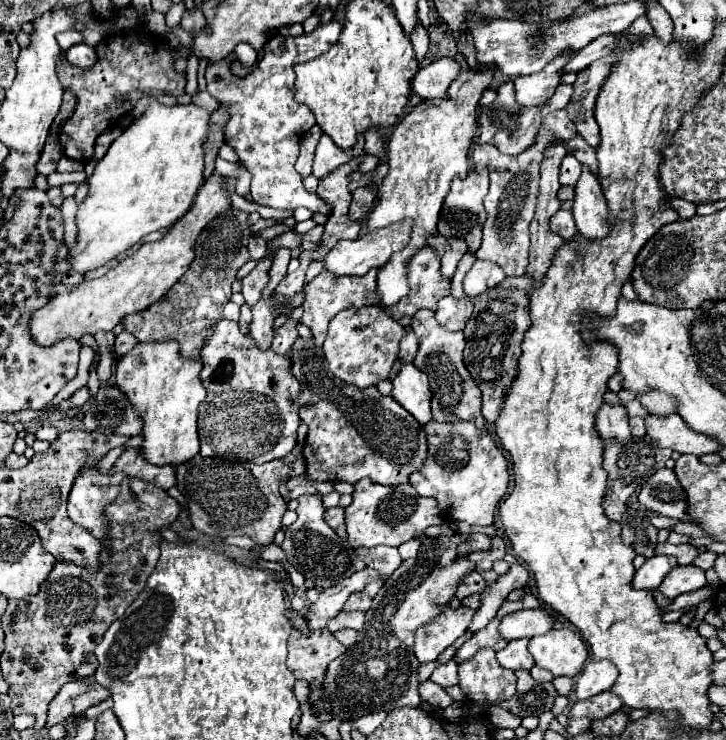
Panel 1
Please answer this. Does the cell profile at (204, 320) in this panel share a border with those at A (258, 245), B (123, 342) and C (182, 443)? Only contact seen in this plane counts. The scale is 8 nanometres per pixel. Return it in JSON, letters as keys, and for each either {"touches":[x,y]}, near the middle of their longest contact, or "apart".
{"A":{"touches":[247,247]},"B":{"touches":[132,334]},"C":{"touches":[169,341]}}

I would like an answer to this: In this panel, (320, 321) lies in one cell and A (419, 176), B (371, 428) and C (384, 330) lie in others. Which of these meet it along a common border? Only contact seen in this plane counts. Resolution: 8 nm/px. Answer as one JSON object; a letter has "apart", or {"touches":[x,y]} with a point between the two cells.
{"A":{"touches":[376,287]},"B":{"touches":[316,343]},"C":{"touches":[339,312]}}

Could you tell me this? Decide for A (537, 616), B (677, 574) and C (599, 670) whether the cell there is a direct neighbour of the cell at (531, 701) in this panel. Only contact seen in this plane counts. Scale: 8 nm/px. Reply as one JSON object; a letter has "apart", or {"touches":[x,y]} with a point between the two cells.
{"A":"apart","B":"apart","C":"apart"}

